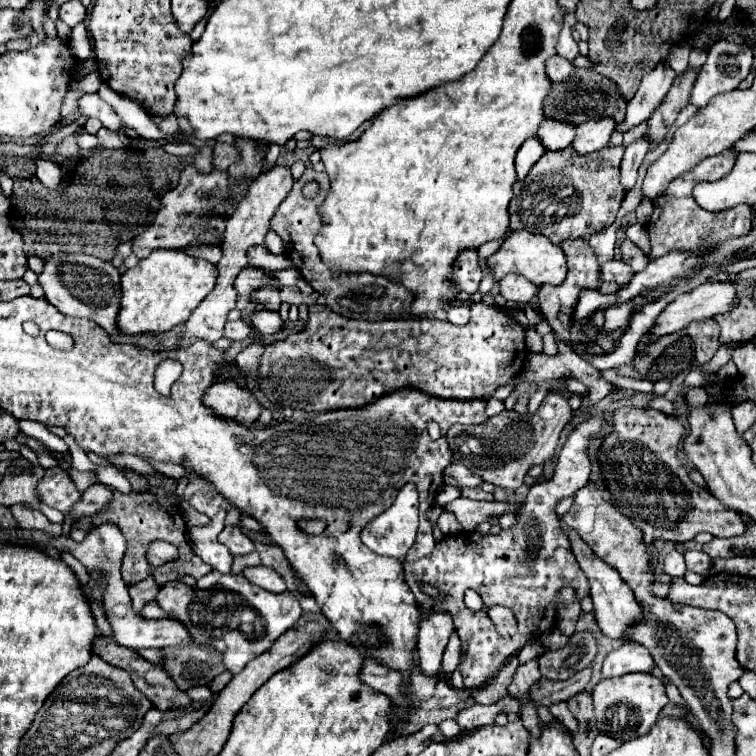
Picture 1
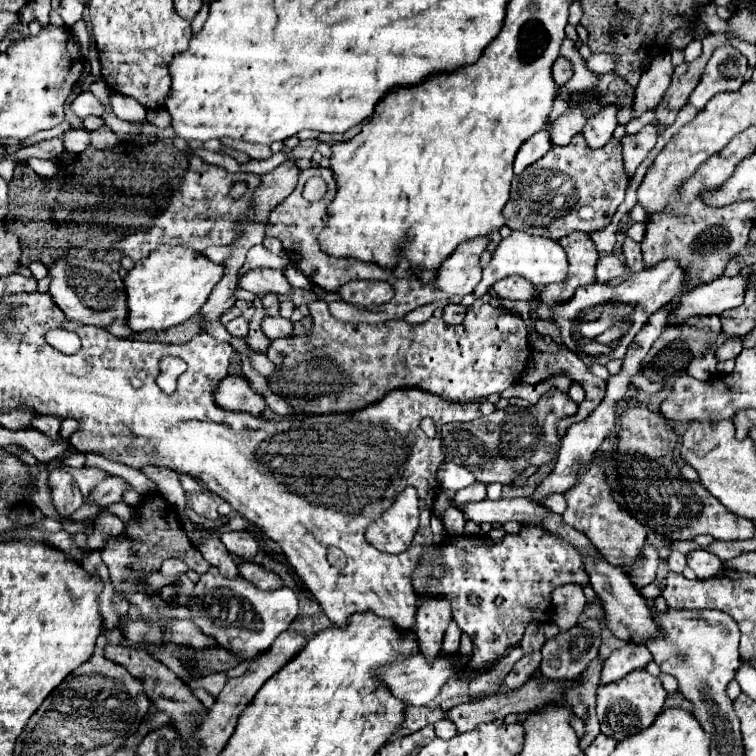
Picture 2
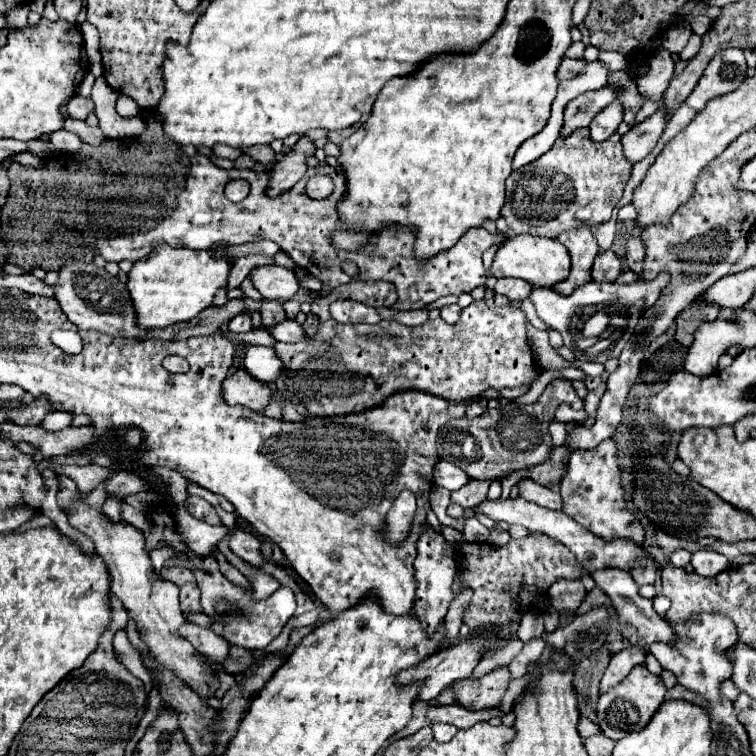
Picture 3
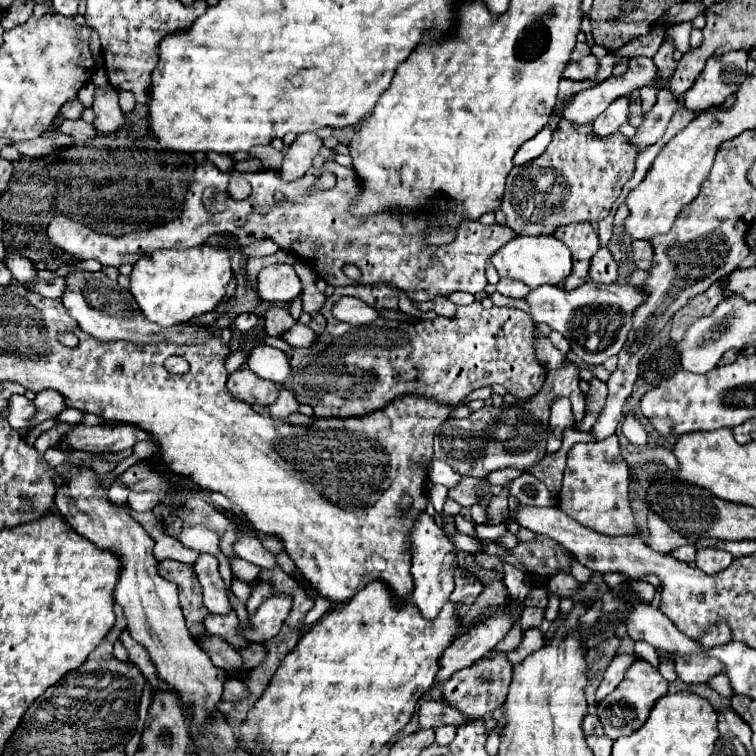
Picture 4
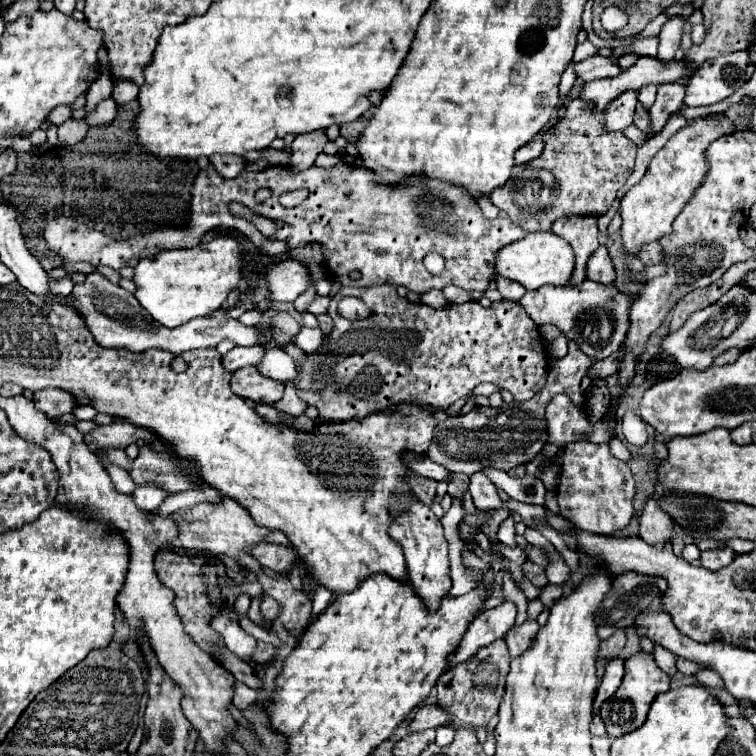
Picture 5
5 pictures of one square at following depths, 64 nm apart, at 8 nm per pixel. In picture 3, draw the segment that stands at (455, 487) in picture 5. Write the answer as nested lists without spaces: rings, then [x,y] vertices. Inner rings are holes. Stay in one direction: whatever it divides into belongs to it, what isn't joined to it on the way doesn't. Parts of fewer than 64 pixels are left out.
[[[558,446],[552,454],[550,454],[550,460],[546,460],[544,464],[540,466],[534,466],[530,468],[530,478],[554,492],[558,492],[560,488],[560,480],[562,480],[562,474],[564,474],[564,468],[562,468],[562,458],[564,458],[564,452],[566,452],[566,446]],[[470,479],[470,482],[468,482],[464,488],[452,492],[452,502],[460,504],[460,506],[466,508],[466,510],[468,510],[468,508],[474,508],[476,504],[480,504],[480,502],[486,500],[491,484],[492,481],[490,480],[480,482],[480,480]]]

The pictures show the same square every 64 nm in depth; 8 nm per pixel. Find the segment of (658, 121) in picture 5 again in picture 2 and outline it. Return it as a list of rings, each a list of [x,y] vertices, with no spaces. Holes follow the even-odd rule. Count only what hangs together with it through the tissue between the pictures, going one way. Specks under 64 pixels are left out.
[[[654,124],[642,128],[636,136],[624,136],[622,146],[624,146],[624,172],[628,178],[634,176],[636,168],[640,162],[648,156],[648,152],[654,148],[658,138],[658,128]]]

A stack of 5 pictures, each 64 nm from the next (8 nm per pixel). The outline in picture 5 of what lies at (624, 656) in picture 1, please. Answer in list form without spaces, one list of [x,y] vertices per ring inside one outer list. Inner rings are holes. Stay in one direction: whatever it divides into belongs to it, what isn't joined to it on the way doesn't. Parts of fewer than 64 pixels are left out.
[[[614,658],[614,660],[608,662],[606,674],[604,674],[604,678],[602,678],[602,682],[600,682],[598,690],[596,690],[594,710],[598,710],[602,706],[602,702],[608,700],[616,692],[616,688],[620,686],[622,676],[624,676],[624,662],[626,662],[624,658]]]

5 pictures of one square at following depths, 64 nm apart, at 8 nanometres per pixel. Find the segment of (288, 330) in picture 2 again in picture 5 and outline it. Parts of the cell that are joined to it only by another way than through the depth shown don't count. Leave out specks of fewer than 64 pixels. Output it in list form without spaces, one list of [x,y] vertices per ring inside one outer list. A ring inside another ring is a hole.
[[[302,326],[300,332],[292,338],[292,342],[294,342],[298,348],[302,348],[306,354],[316,352],[318,346],[322,344],[322,340],[324,340],[324,334],[322,334],[318,328],[306,328],[306,326]]]

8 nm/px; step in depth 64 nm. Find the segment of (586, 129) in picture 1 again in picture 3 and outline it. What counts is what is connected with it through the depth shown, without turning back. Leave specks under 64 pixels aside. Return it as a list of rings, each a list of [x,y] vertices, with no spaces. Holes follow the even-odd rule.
[[[608,104],[604,110],[600,110],[594,120],[590,122],[590,140],[594,142],[602,142],[602,140],[608,140],[618,124],[622,122],[622,106],[620,104]]]

